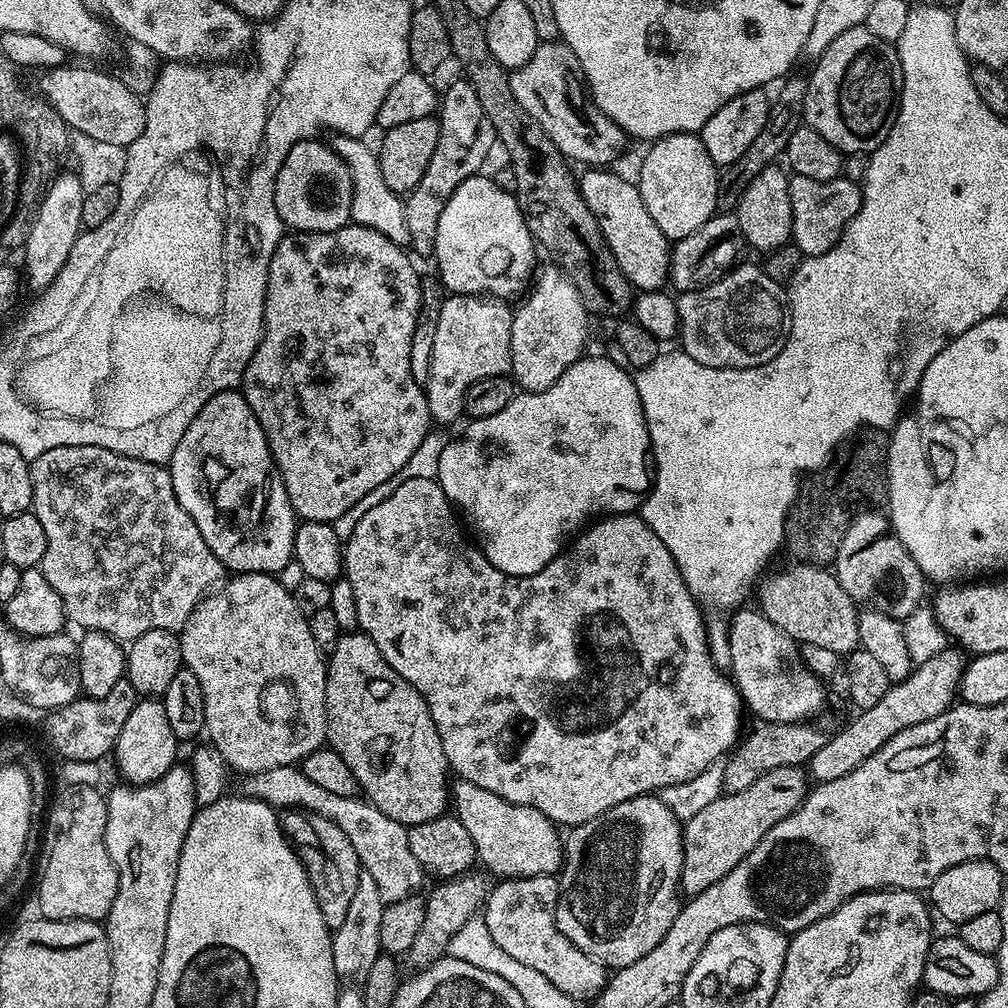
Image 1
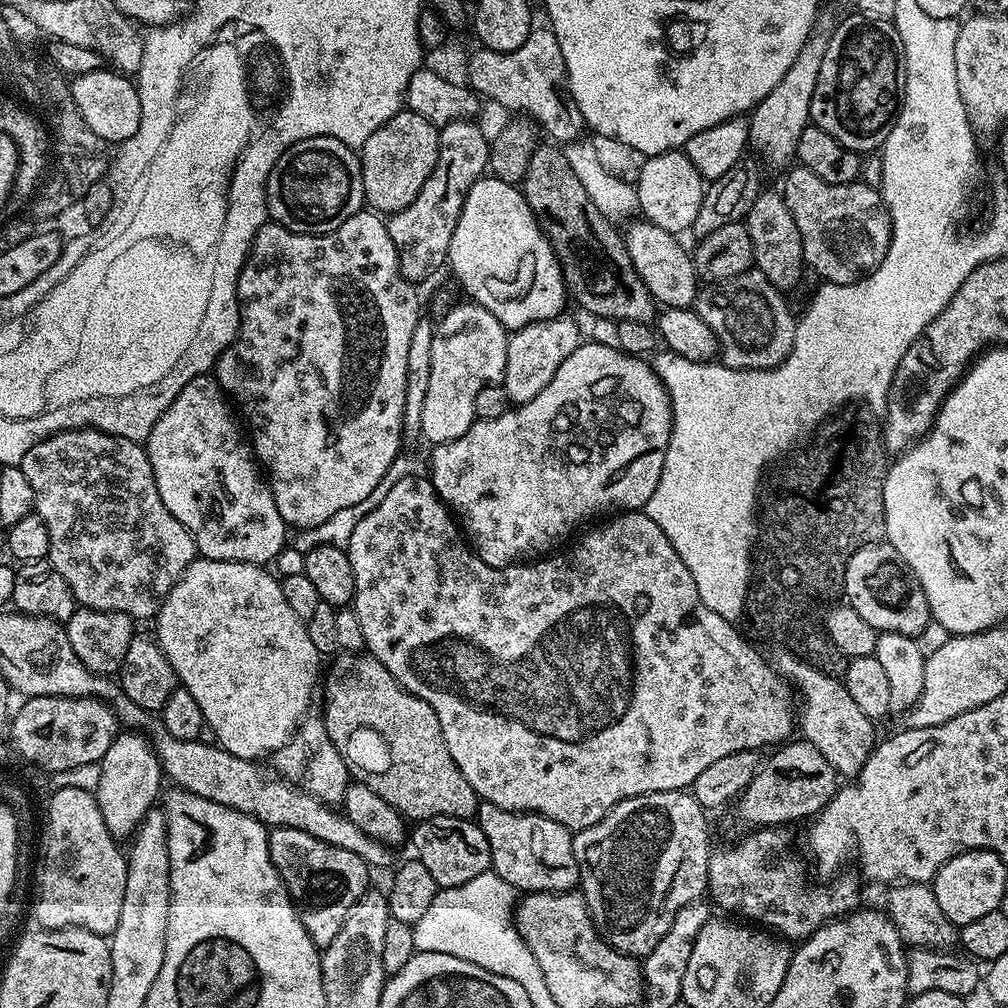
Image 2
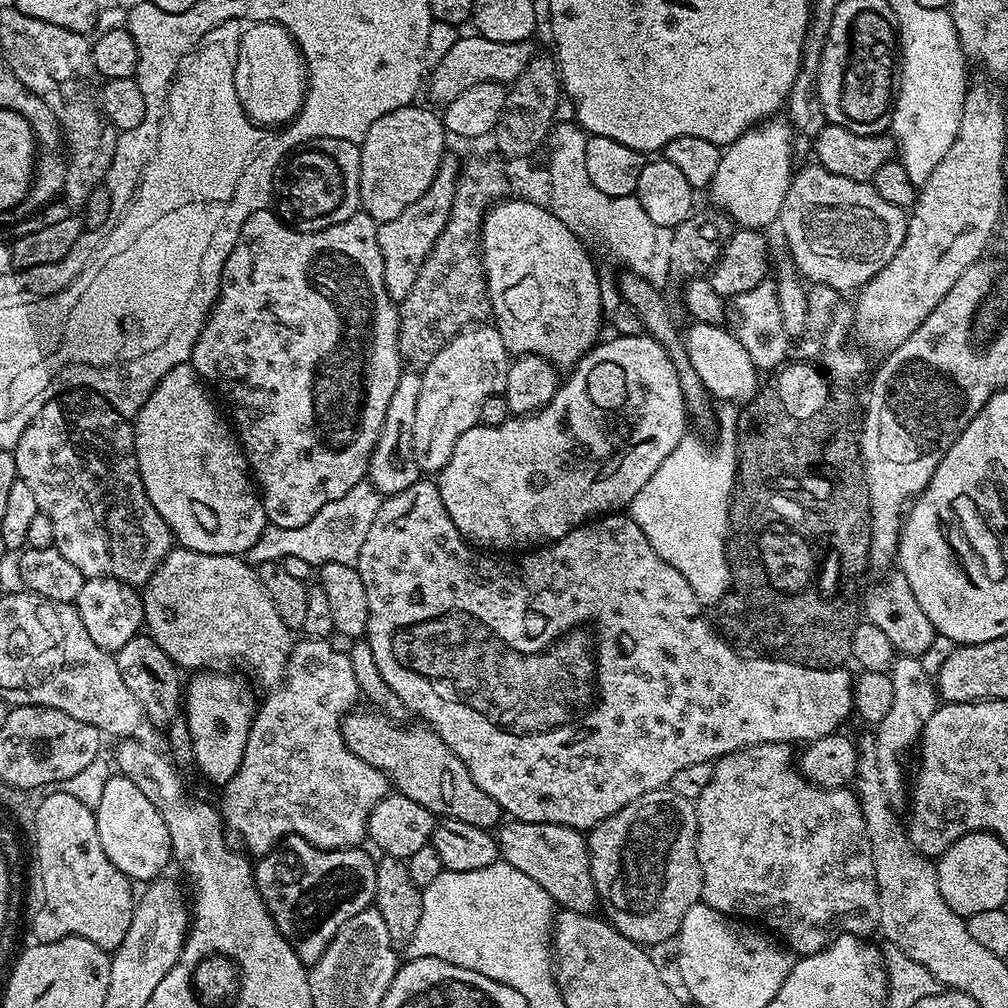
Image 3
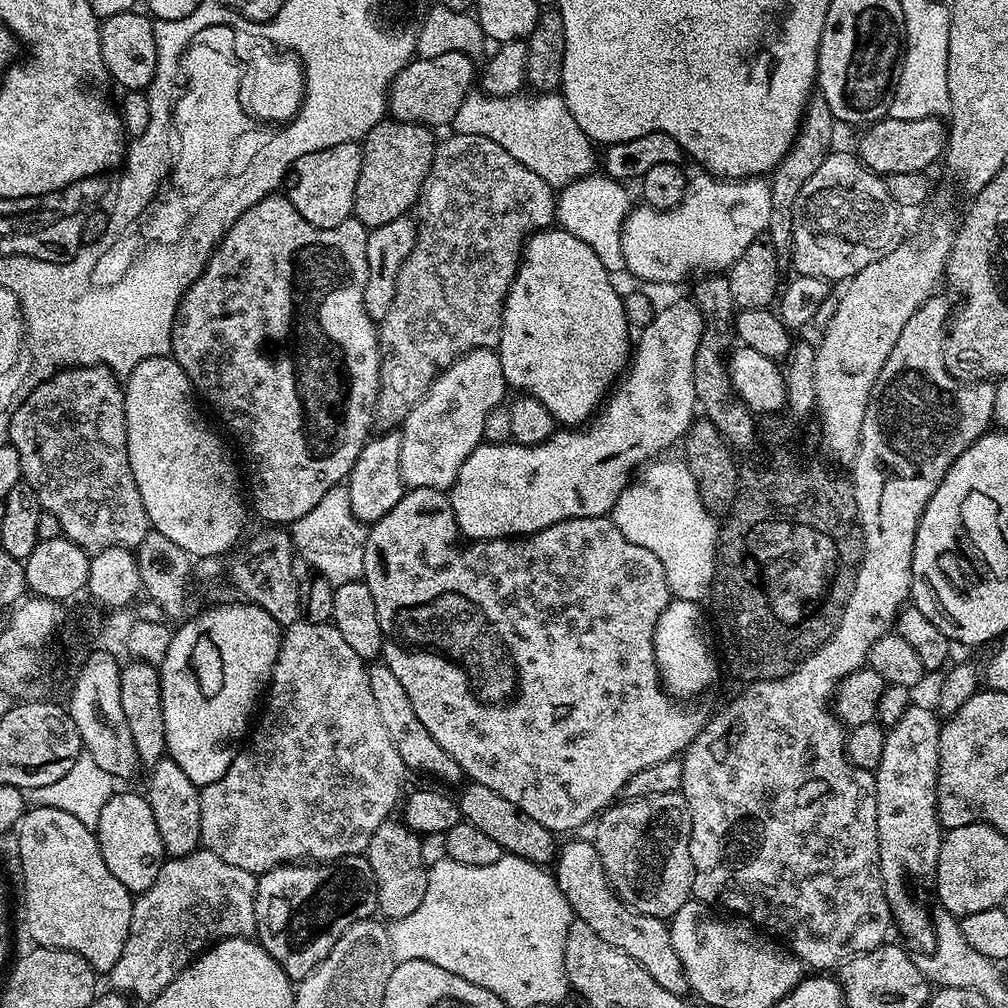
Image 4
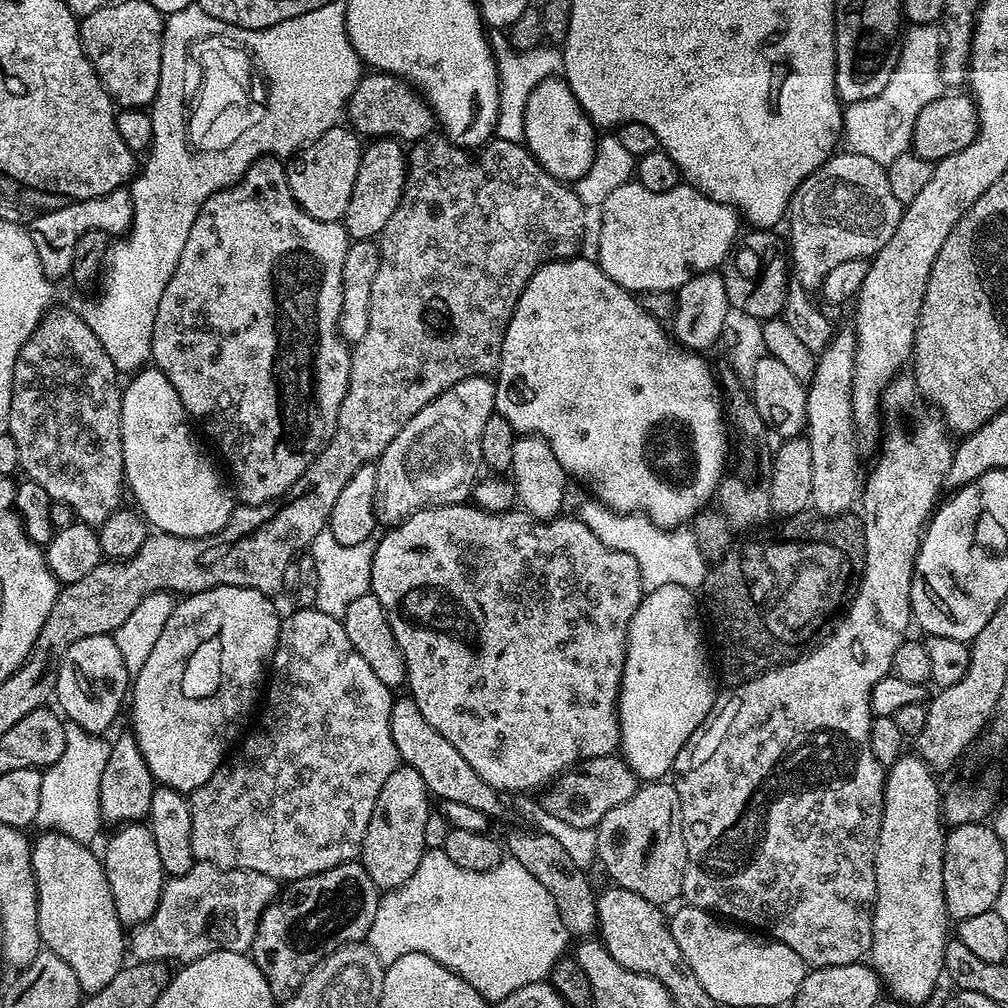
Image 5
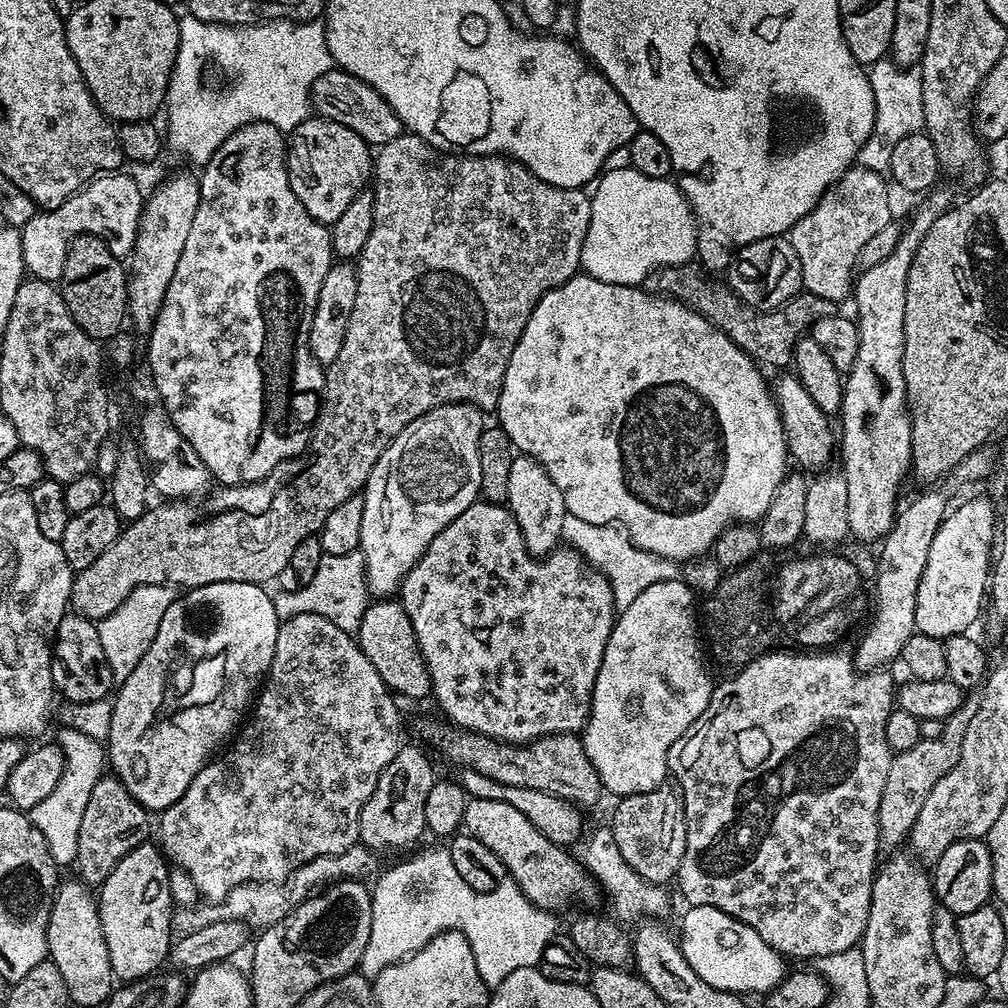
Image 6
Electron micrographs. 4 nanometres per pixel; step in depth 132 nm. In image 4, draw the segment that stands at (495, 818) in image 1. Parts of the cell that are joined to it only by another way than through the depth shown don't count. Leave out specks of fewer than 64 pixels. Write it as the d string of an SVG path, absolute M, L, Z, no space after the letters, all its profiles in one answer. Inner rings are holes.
M591 839L561 843L554 861L554 875L556 885L570 902L575 919L586 922L586 926L590 926L590 930L594 930L602 942L610 942L610 946L622 950L622 954L630 954L630 958L634 958L634 962L638 962L638 966L642 966L642 970L646 970L646 974L650 974L650 978L654 978L662 990L670 990L670 994L681 998L689 995L682 958L678 958L678 950L674 950L672 945L671 927L663 920L634 911L616 895L608 883L602 858Z

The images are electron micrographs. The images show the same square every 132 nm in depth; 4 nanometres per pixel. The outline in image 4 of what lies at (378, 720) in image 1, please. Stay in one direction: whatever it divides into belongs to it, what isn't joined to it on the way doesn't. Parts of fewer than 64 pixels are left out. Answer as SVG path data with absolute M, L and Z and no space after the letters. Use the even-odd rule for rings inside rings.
M468 782L460 790L458 803L463 823L478 826L478 830L494 838L494 842L498 842L498 846L502 846L507 855L533 860L541 866L551 865L555 861L558 840L554 833L542 826L542 822L530 818L530 814L522 814L514 802L506 802L502 794L494 794L494 790L489 790L487 786Z

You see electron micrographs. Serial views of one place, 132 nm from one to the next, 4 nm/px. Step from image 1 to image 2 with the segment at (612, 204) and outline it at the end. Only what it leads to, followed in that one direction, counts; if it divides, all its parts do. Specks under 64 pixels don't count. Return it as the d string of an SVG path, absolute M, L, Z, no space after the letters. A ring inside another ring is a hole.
M643 218L636 219L628 229L623 229L622 235L638 277L642 278L657 305L691 309L696 302L698 277L689 249L684 249L676 241L679 239L673 233L662 230L662 226L654 226Z

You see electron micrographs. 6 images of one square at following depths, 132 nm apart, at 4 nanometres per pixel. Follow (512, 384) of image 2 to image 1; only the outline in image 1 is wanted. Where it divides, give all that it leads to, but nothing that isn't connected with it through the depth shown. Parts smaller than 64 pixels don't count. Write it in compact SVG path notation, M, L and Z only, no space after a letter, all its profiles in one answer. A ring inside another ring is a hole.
M541 267L535 273L530 291L519 301L520 305L515 305L512 313L510 376L526 392L541 392L554 386L554 382L562 378L564 371L586 352L584 343L588 340L590 315L571 278L559 267L549 267Z

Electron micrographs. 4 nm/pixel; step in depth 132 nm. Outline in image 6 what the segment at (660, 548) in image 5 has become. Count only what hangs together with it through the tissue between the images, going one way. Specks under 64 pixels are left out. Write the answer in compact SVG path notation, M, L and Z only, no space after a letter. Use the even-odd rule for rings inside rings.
M564 515L562 518L561 541L567 547L580 553L592 567L599 570L610 582L617 609L623 610L646 590L658 582L677 579L681 575L681 565L675 560L650 554L641 548L635 548L628 533L616 526L582 522L582 518Z

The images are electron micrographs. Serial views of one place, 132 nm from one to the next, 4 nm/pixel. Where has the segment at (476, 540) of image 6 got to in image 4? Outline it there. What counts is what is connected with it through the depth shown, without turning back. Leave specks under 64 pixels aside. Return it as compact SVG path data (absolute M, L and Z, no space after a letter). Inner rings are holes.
M408 488L404 497L398 502L398 506L394 506L394 510L390 510L390 514L386 514L377 524L369 527L364 547L364 575L362 579L367 584L370 594L374 594L374 607L378 610L378 622L382 626L382 638L384 639L383 663L388 664L390 670L394 670L398 682L402 682L406 695L410 697L410 706L414 710L418 722L422 722L422 726L426 726L426 730L430 730L430 738L434 738L434 742L438 742L438 746L442 746L442 750L446 750L446 754L450 754L450 758L454 758L454 762L458 762L458 766L471 783L487 786L489 790L494 790L494 794L502 794L502 798L506 798L506 802L514 802L514 806L518 806L518 810L522 810L522 814L530 814L530 818L542 822L542 826L546 826L546 830L550 830L554 834L572 832L575 828L582 827L583 824L589 823L588 825L591 825L600 813L605 811L623 793L626 782L630 782L630 778L634 778L634 774L638 774L638 770L646 770L650 766L654 766L654 762L666 762L679 757L690 746L690 742L694 742L696 735L704 729L706 715L704 716L703 710L683 708L685 706L683 703L670 698L668 692L661 685L659 670L656 667L655 627L658 624L659 616L666 610L670 601L666 570L662 570L662 562L658 562L658 558L654 558L654 554L650 554L650 550L646 550L646 546L634 546L634 542L630 542L630 538L626 538L622 534L622 530L618 530L618 526L614 526L614 522L608 516L563 520L554 526L546 526L546 530L538 530L519 538L461 543L458 539L456 519L452 513L449 497L438 488Z

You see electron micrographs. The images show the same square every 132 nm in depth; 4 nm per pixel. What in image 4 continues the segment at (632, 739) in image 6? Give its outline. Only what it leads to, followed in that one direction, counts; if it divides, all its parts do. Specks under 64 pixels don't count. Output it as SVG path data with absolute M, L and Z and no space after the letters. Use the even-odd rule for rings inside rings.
M695 600L669 601L659 616L655 627L654 650L656 667L661 685L671 697L687 700L706 691L720 674L720 668L712 663L710 648L706 646L706 630L702 622L704 608Z

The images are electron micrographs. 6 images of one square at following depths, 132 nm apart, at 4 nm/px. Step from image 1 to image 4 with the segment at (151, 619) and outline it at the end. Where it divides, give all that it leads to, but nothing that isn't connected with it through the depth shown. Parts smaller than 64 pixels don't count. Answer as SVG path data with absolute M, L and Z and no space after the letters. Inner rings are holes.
M90 364L74 368L62 368L56 371L50 379L43 380L37 388L27 396L22 403L12 412L10 426L8 427L8 438L18 450L18 458L22 458L22 480L23 483L38 494L38 502L43 511L54 514L58 518L58 526L61 533L68 540L72 540L80 548L89 554L95 554L107 548L139 548L142 538L150 530L146 506L142 506L142 494L138 494L138 482L134 482L134 474L130 470L130 458L126 446L126 414L124 413L124 390L121 381L115 372L104 367L102 364Z

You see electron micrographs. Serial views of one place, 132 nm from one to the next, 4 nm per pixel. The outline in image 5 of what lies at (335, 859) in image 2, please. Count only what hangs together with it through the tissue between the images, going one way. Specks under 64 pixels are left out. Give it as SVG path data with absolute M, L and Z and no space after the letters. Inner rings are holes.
M359 862L339 864L325 872L285 883L282 891L262 914L250 949L251 958L262 970L273 997L280 1002L289 1000L300 989L305 978L331 952L337 952L343 944L361 943L374 922L374 914L378 914L381 895L381 889L377 888L368 871Z

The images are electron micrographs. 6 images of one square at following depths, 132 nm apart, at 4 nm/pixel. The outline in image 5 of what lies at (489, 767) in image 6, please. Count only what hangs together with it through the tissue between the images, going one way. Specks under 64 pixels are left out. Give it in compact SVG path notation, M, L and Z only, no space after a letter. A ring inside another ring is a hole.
M619 755L595 756L585 760L582 767L577 766L563 776L557 776L554 786L543 793L542 805L550 814L570 822L571 826L595 829L614 806L622 806L622 802L634 798L637 787L636 772Z

